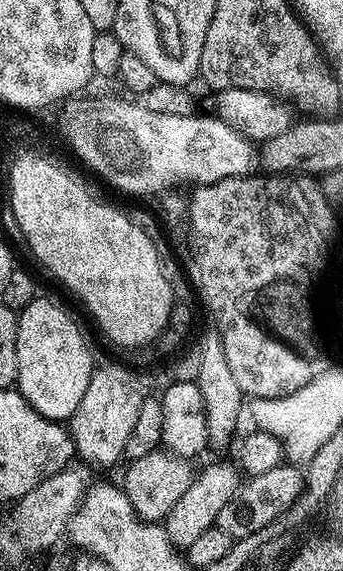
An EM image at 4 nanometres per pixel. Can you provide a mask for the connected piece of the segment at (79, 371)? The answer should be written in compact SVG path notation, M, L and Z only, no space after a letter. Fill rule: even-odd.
M33 299L29 305L18 312L16 326L16 370L18 379L16 390L44 418L59 422L69 421L76 406L80 406L80 398L84 398L84 390L88 390L88 382L96 371L96 363L90 357L90 348L78 329L78 324L54 300Z

